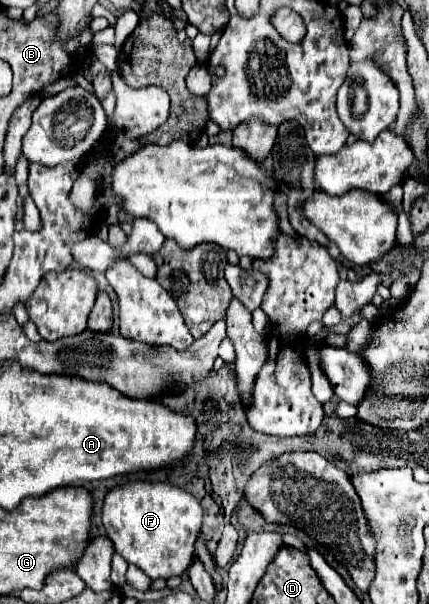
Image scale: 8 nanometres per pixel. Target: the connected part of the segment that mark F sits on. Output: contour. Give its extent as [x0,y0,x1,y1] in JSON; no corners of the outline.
[102,481,204,579]

